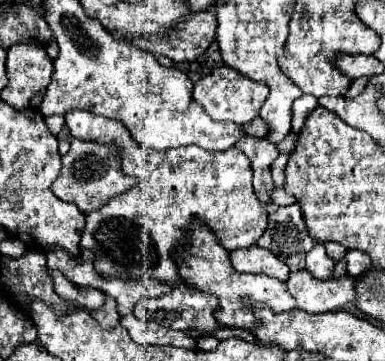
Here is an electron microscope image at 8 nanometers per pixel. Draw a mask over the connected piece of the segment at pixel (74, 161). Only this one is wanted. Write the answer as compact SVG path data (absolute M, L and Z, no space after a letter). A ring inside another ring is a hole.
M72 140L68 154L62 156L62 170L60 170L60 176L52 182L52 192L64 202L74 202L84 214L102 208L108 200L130 190L138 182L134 176L122 174L118 158L120 156L114 146Z

